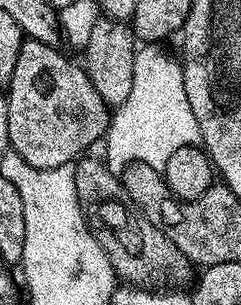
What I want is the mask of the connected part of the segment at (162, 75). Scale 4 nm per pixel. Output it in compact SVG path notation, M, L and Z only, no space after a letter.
M148 42L141 45L134 58L133 85L124 105L126 130L109 129L105 133L106 154L104 161L109 170L123 175L133 163L163 171L175 150L182 146L199 145L202 142L198 120L186 97L184 72L181 63L161 52L159 45Z

